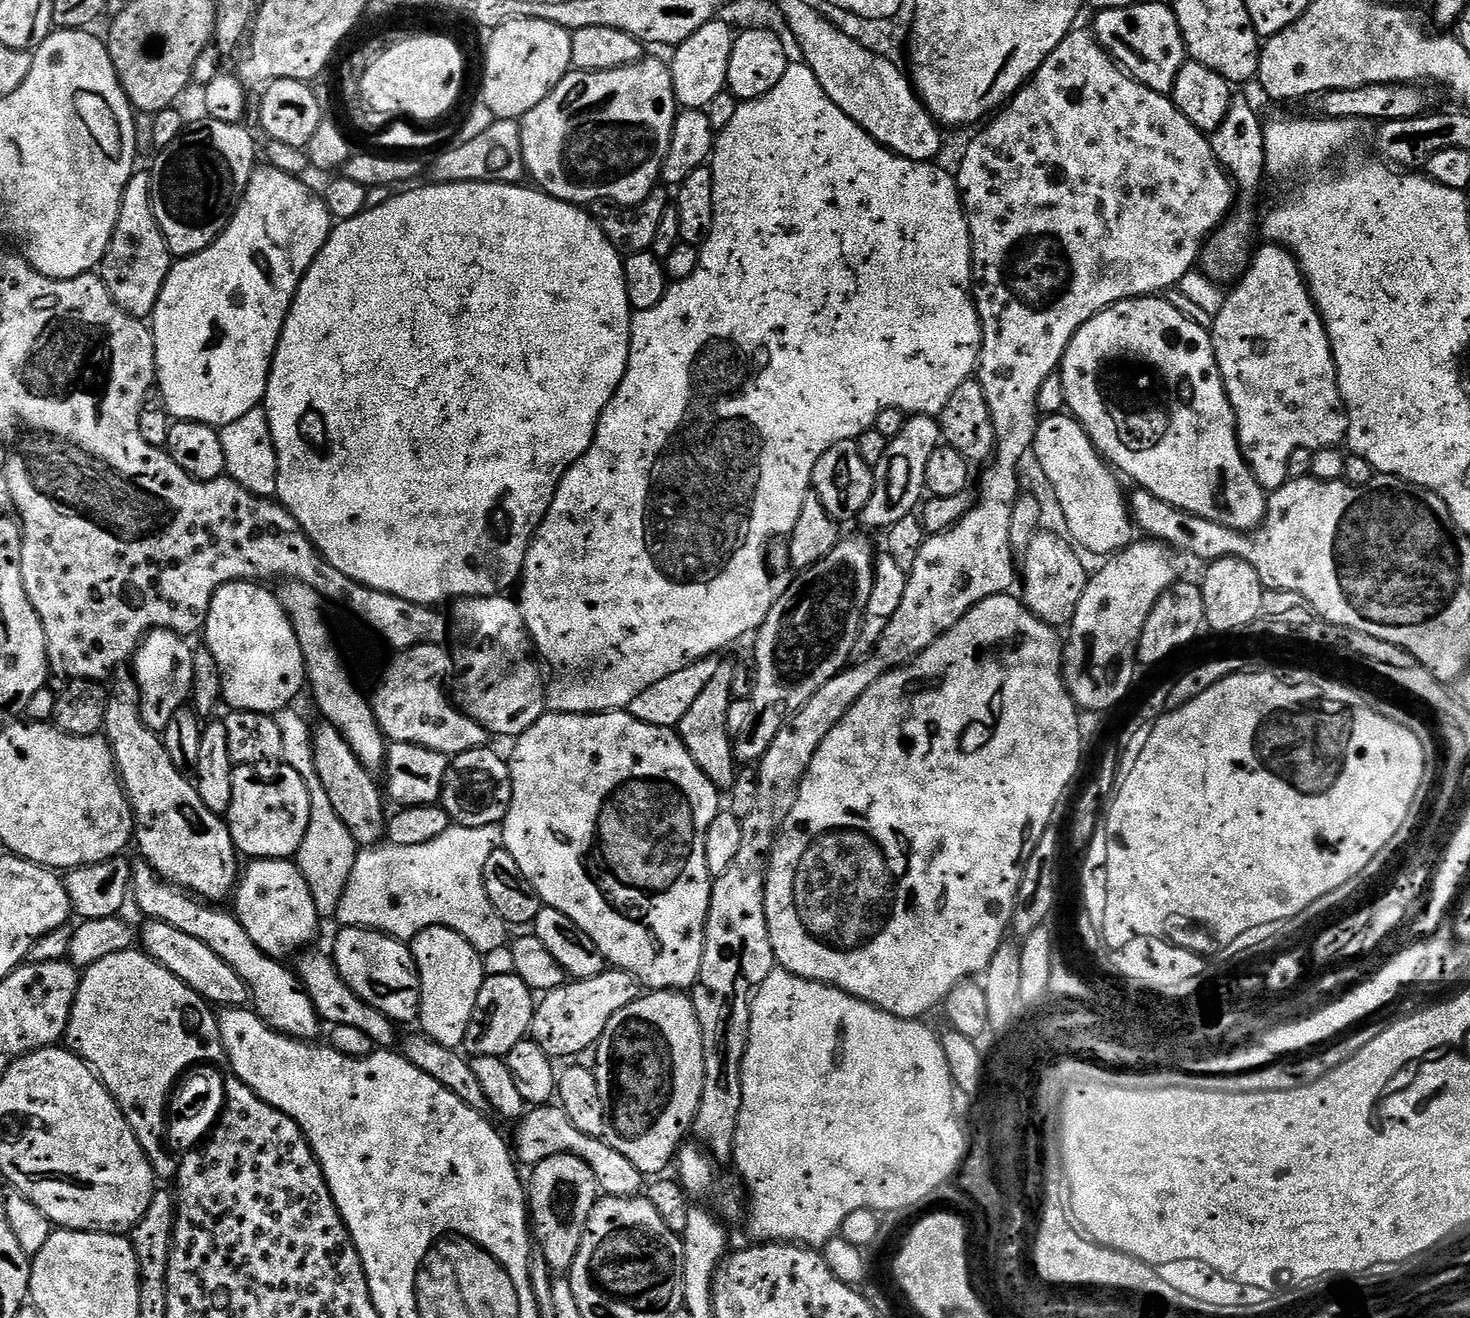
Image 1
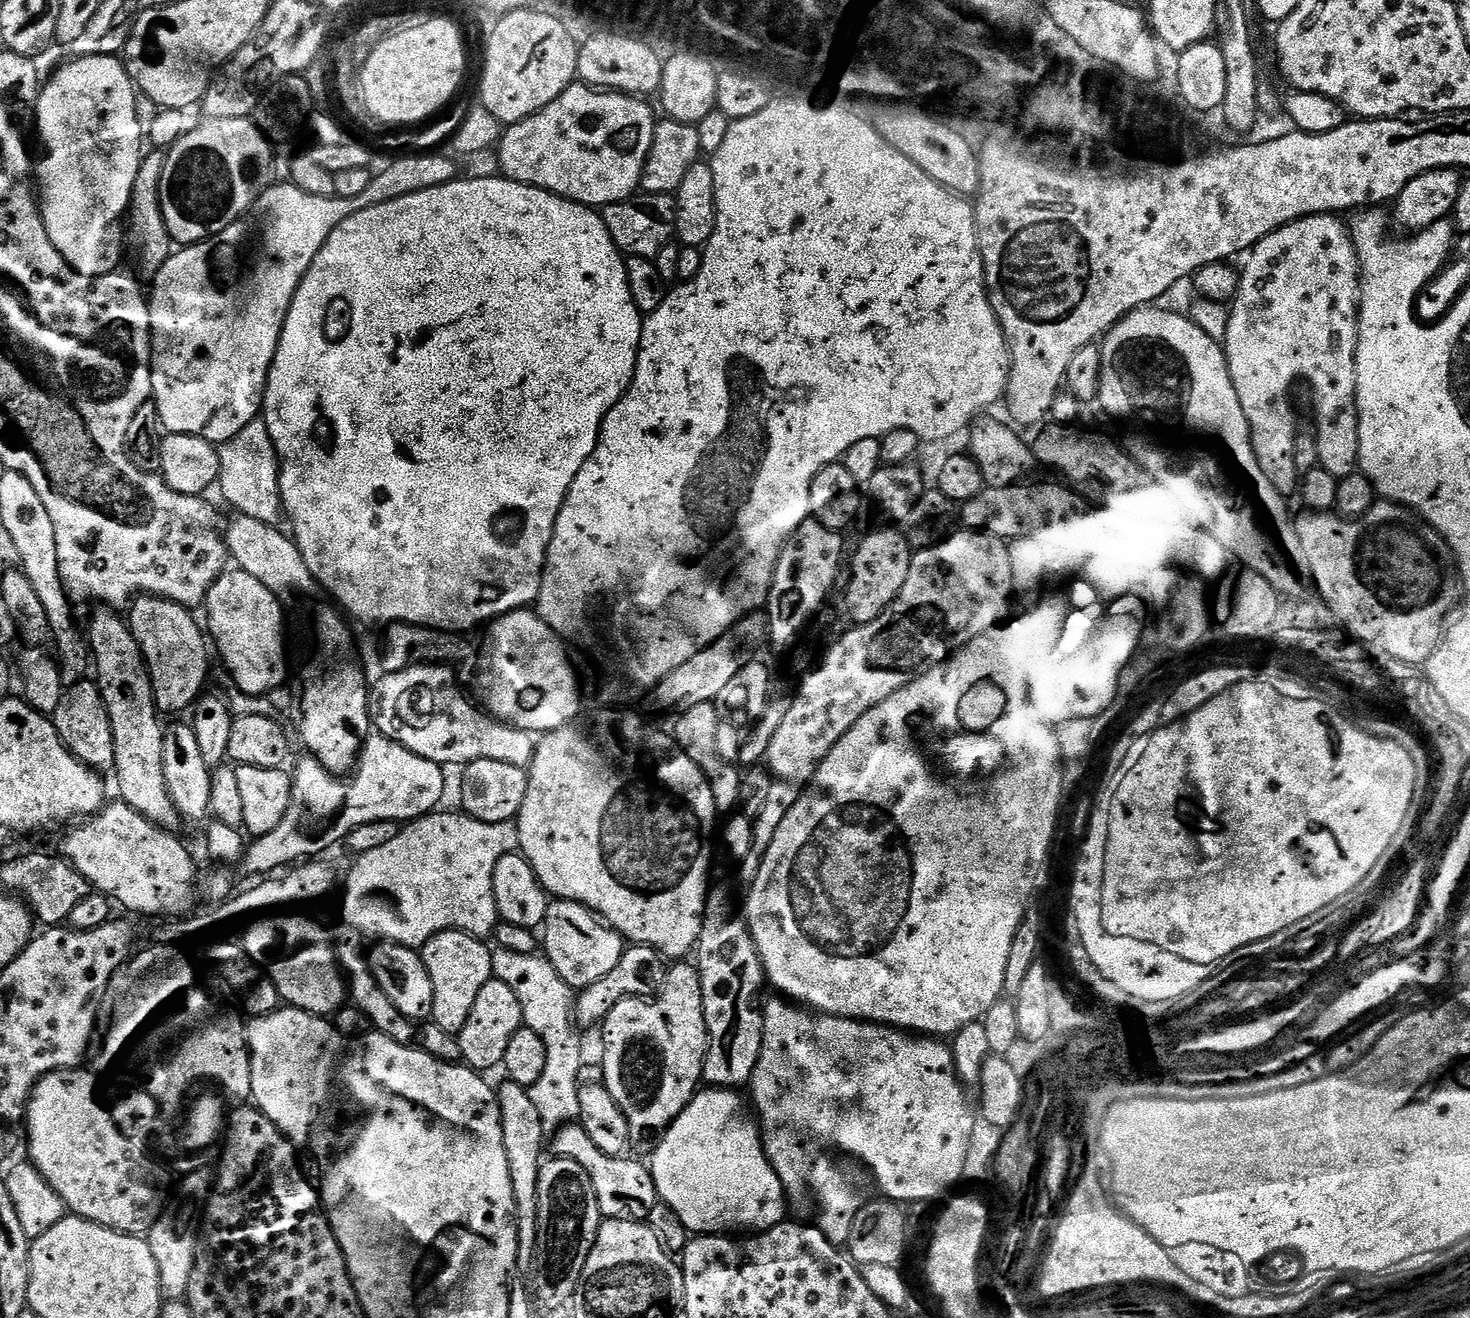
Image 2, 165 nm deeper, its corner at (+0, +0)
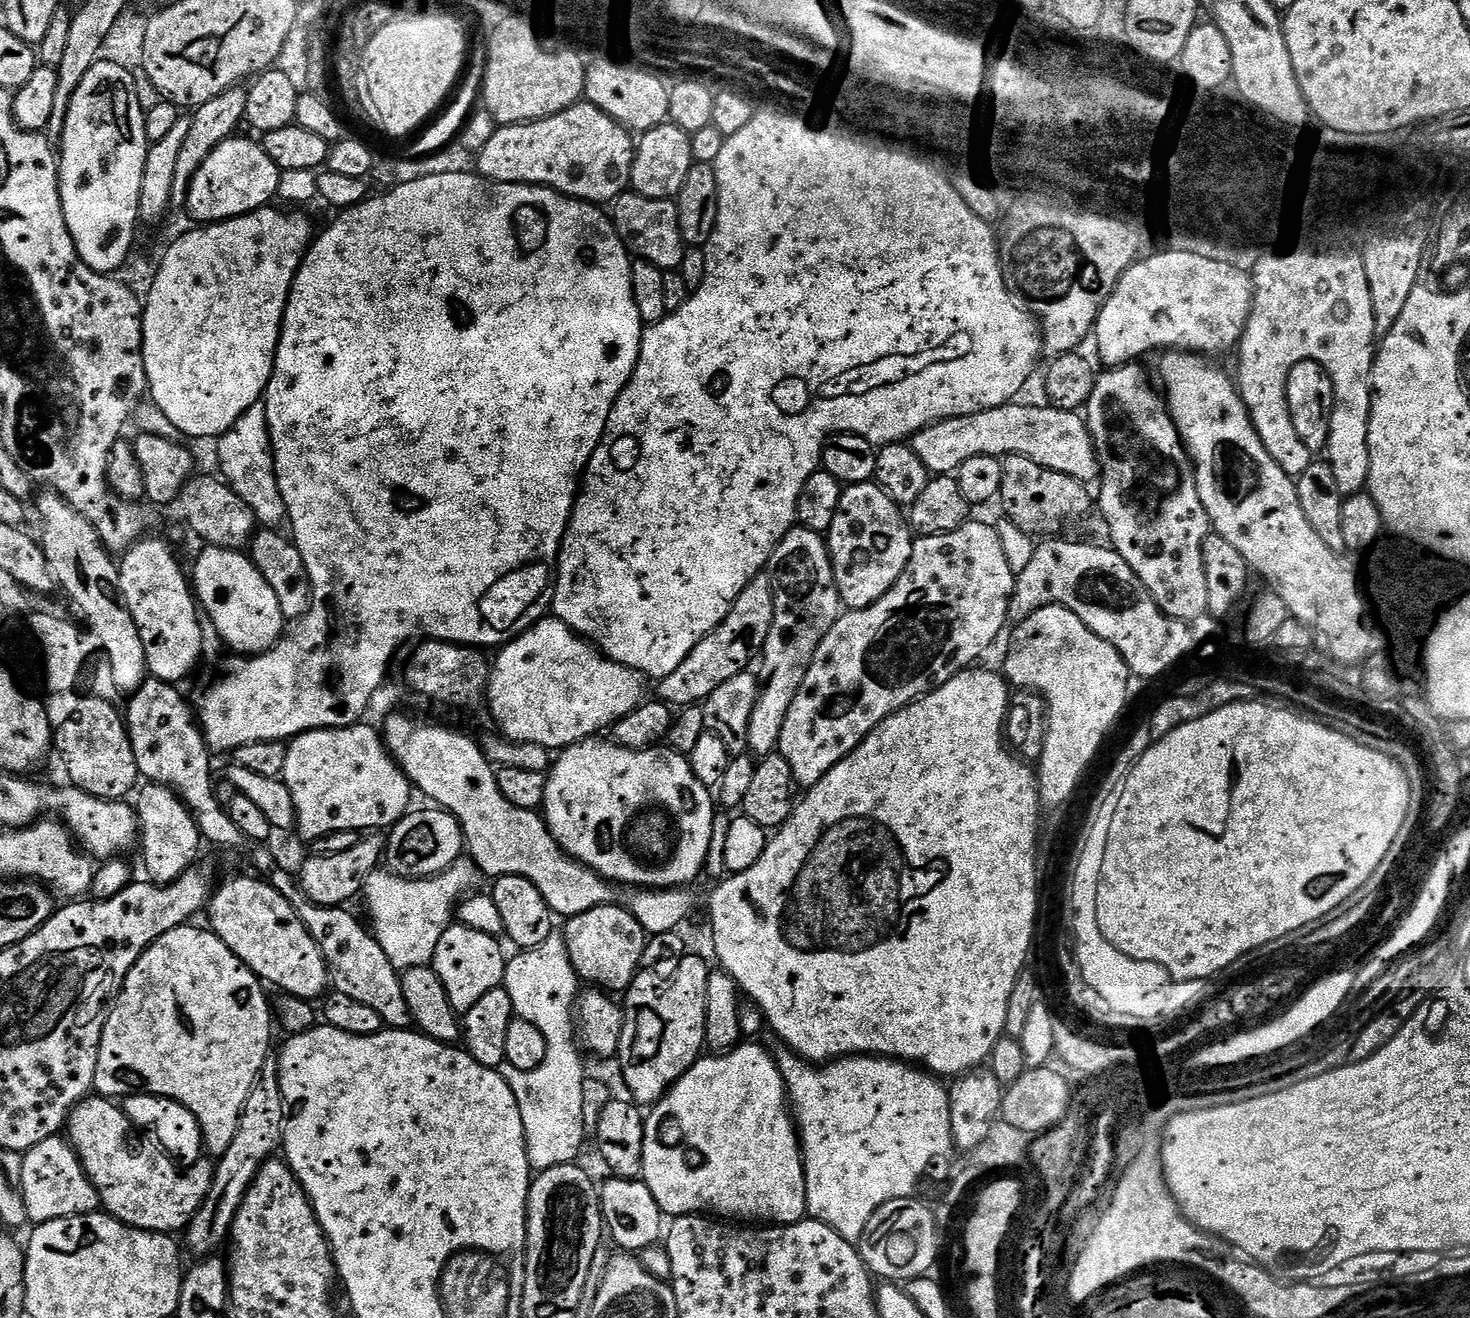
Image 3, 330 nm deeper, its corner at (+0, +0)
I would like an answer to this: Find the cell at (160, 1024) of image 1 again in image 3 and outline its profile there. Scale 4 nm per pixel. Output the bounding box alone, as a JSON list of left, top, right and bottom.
[94,926,274,1158]

